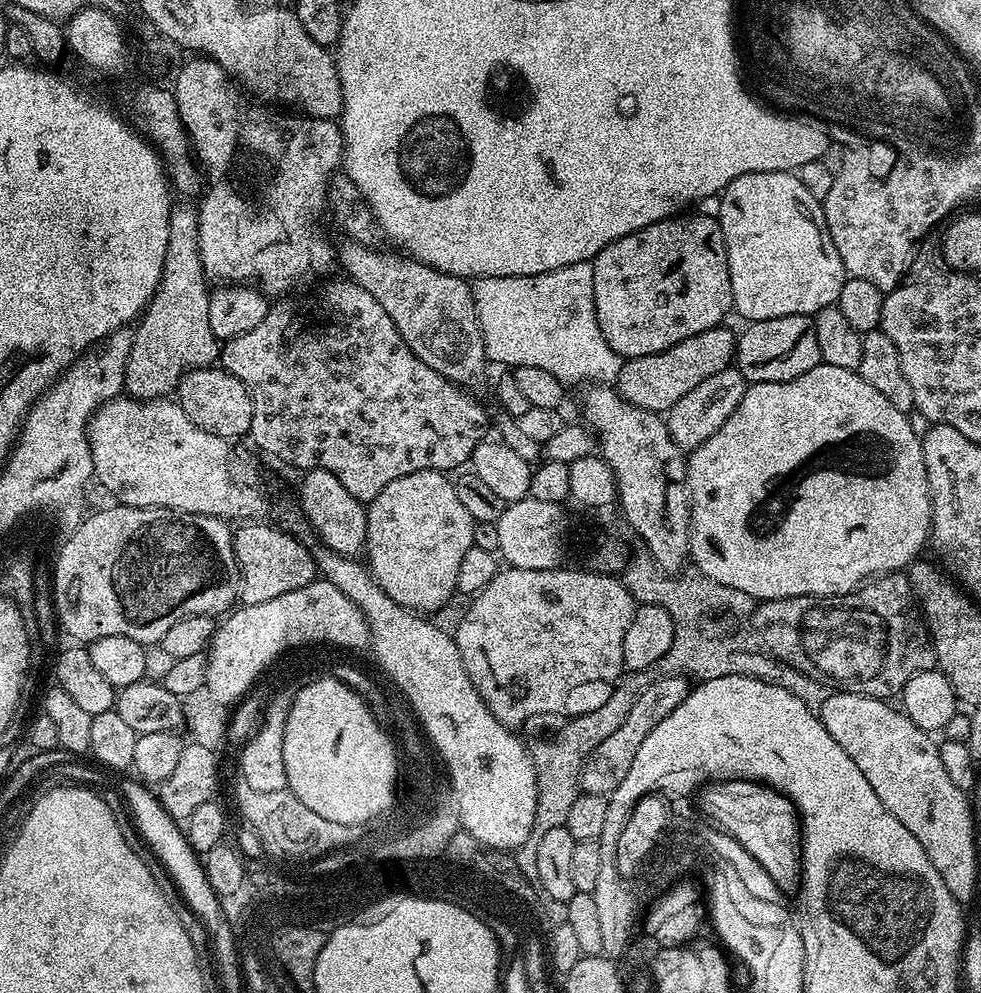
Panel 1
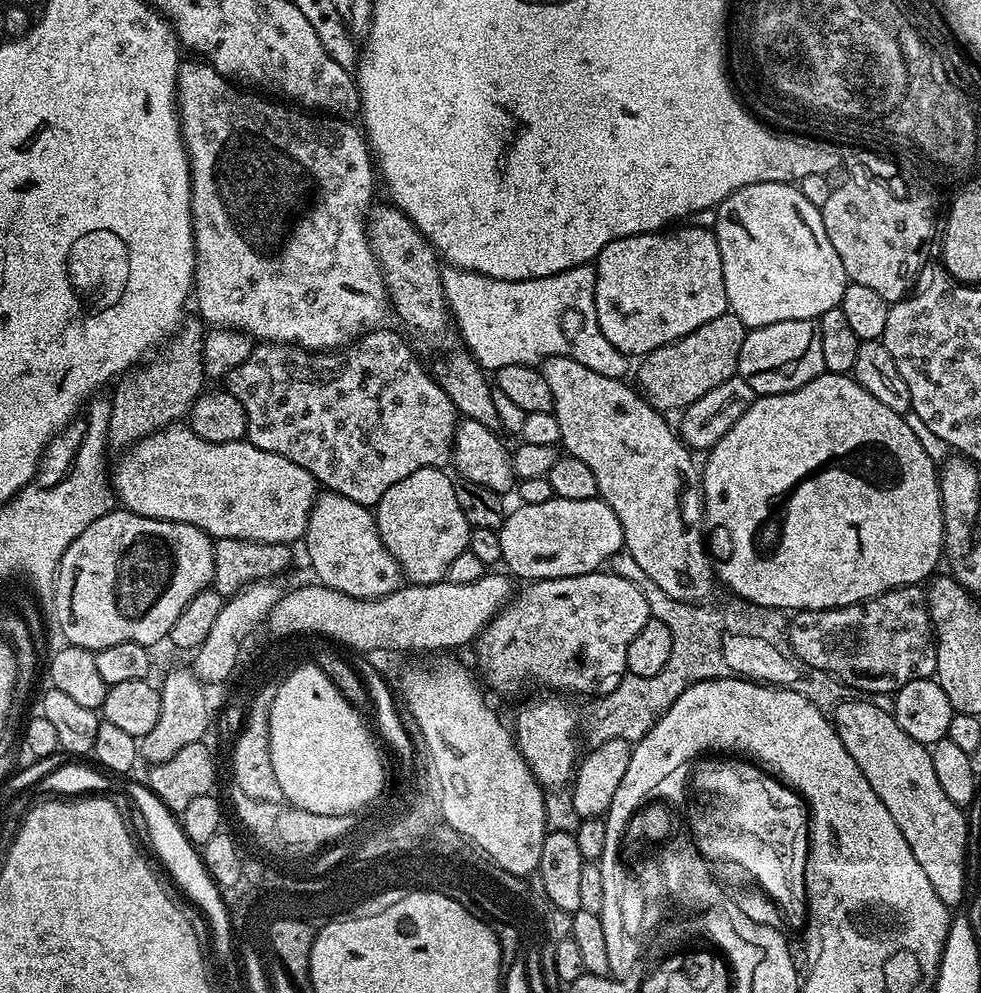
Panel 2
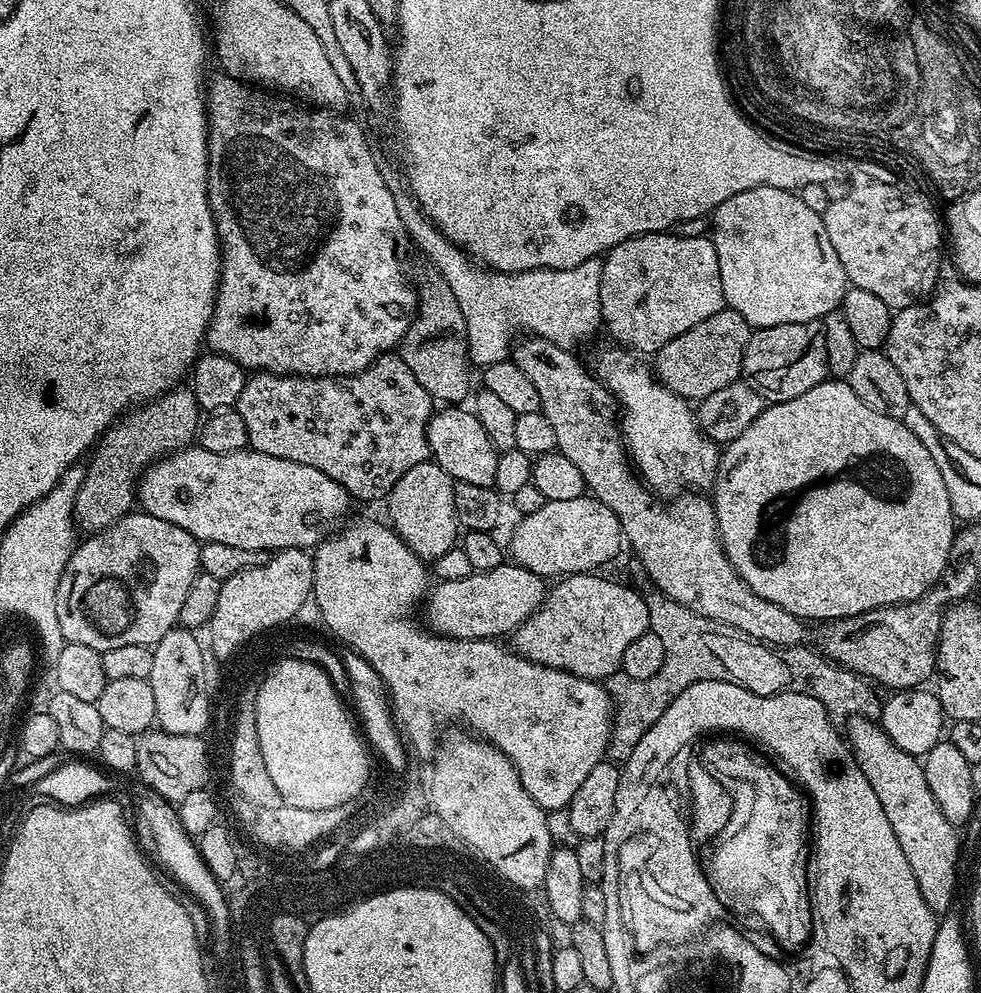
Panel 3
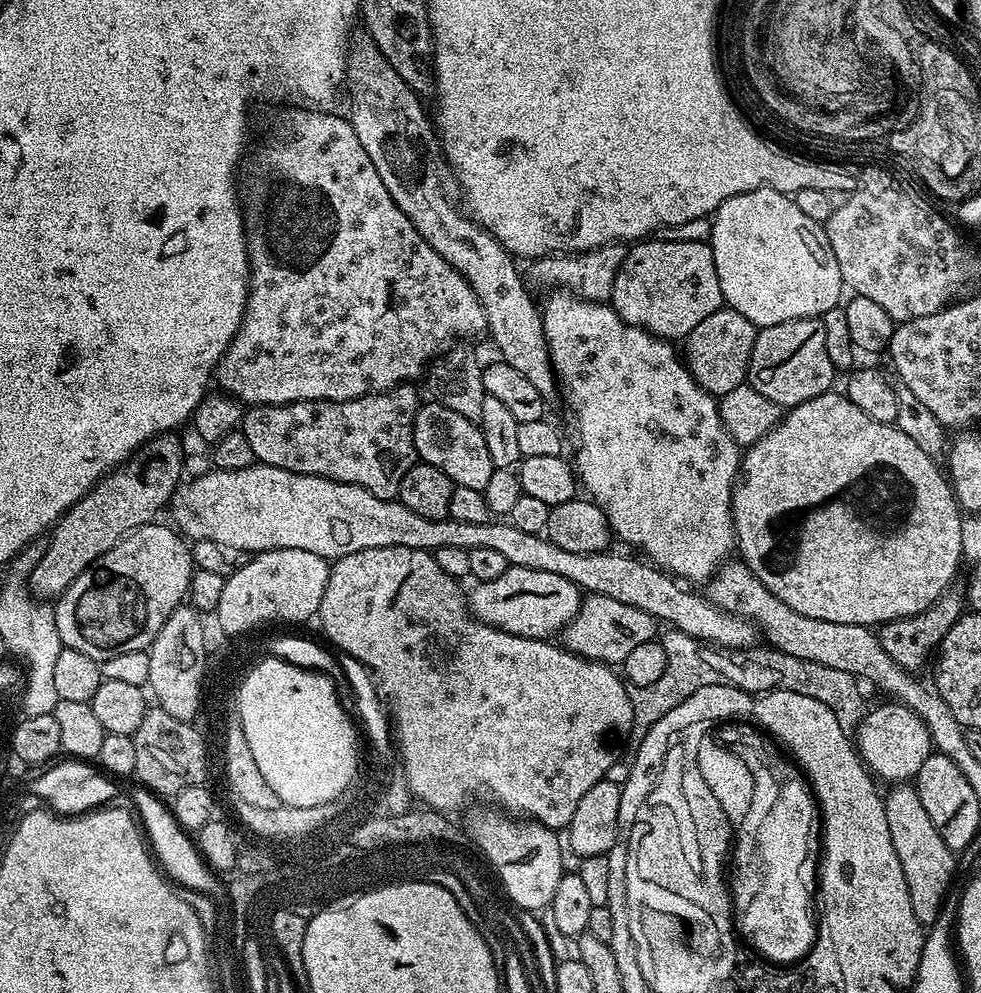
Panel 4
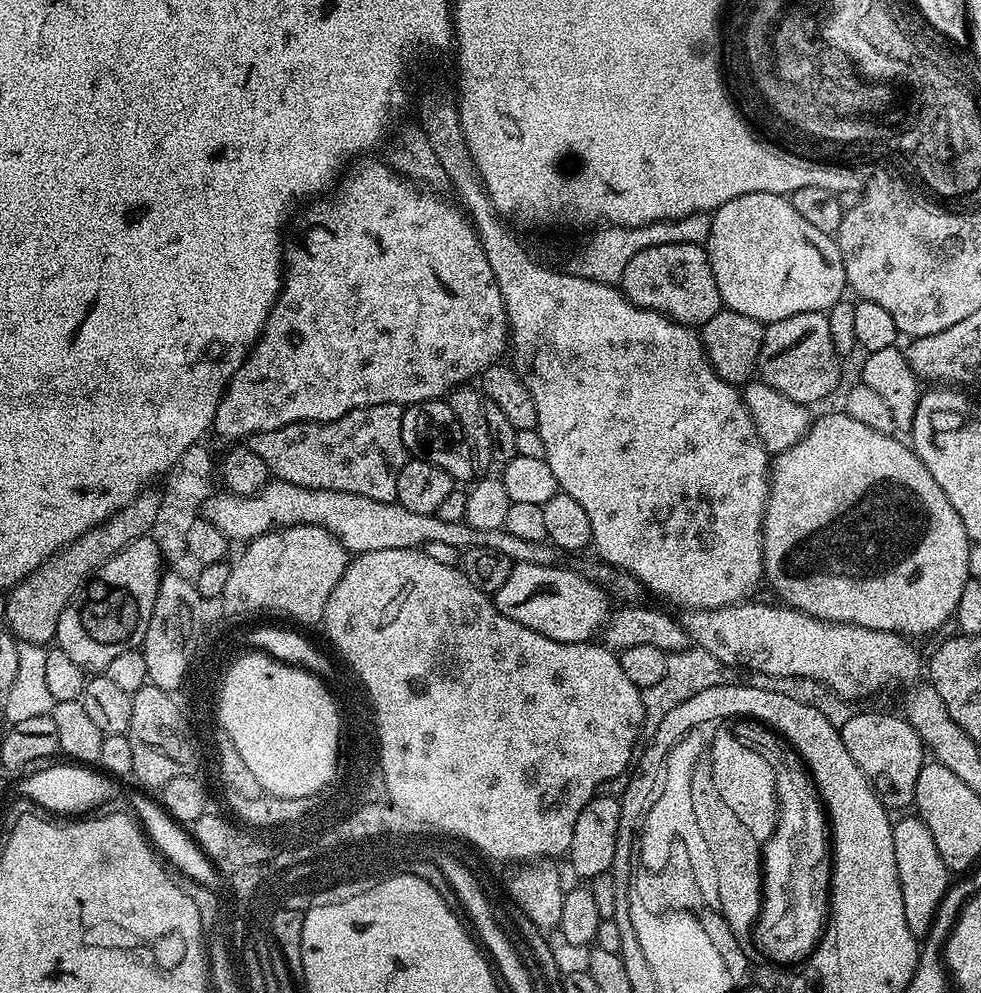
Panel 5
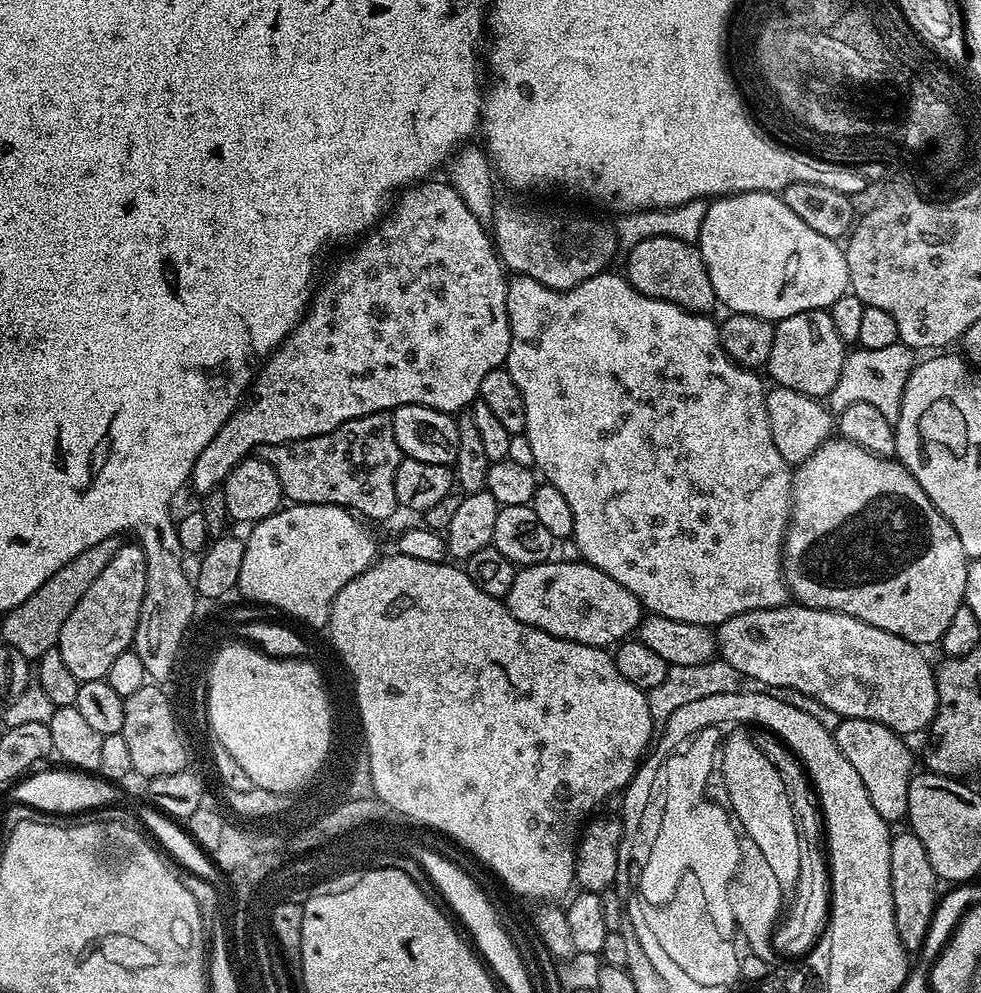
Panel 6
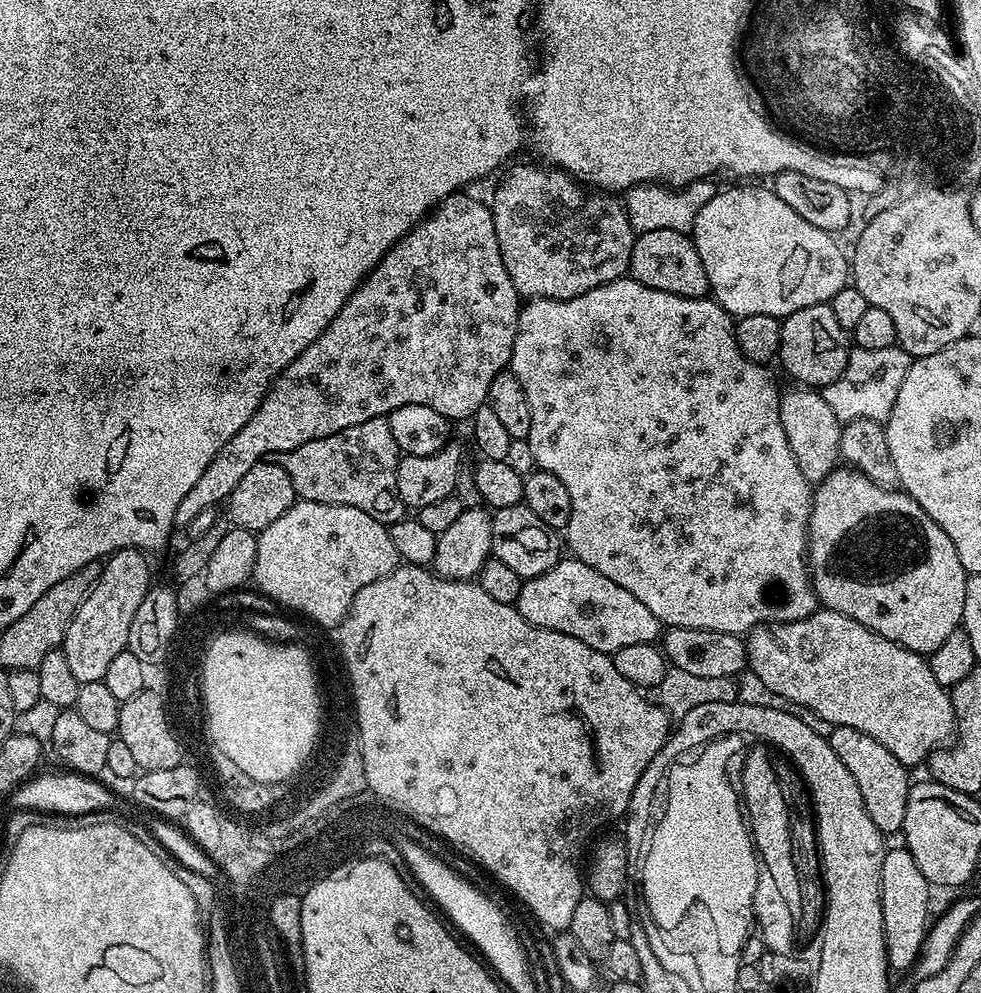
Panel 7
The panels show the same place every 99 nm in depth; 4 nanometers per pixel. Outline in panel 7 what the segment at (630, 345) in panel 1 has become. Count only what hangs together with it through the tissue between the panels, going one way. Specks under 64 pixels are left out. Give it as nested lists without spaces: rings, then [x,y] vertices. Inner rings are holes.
[[[650,230],[637,235],[630,250],[631,279],[650,286],[650,290],[666,290],[666,294],[678,294],[682,298],[705,298],[709,295],[706,266],[698,258],[691,235],[678,230]]]

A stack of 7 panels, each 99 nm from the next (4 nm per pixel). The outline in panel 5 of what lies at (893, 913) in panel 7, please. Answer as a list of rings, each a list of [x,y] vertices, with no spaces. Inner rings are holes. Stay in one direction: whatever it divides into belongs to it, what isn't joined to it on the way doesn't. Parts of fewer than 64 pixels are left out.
[[[916,814],[901,816],[904,817],[893,823],[892,833],[894,834],[894,862],[898,866],[898,882],[902,886],[902,910],[906,914],[906,926],[910,926],[910,934],[924,938],[931,930],[943,896],[948,892],[950,873],[946,862],[942,862],[942,854],[938,854],[938,846],[934,846],[934,836],[930,834],[930,828],[926,826],[926,822],[922,822]]]

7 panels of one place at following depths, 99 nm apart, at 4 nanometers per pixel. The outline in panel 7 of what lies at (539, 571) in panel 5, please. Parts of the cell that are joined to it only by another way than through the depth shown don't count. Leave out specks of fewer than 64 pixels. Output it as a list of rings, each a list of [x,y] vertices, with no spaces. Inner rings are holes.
[[[575,558],[561,559],[559,564],[546,570],[546,574],[527,577],[514,607],[522,614],[522,618],[526,618],[526,622],[530,622],[536,628],[554,630],[558,634],[570,634],[570,638],[578,638],[578,642],[586,642],[586,646],[609,654],[622,650],[622,646],[653,643],[662,632],[660,620],[654,618],[649,608],[642,606],[642,602],[634,598],[634,594],[622,590],[622,586],[610,582],[610,578],[605,578],[603,574],[598,574],[598,570]]]

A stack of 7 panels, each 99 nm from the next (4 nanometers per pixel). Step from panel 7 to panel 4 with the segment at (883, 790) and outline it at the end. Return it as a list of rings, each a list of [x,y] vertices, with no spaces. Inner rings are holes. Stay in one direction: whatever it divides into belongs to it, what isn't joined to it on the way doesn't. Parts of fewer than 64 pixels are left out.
[[[883,702],[876,709],[865,711],[860,725],[854,733],[854,743],[873,777],[888,782],[915,781],[918,770],[922,770],[922,762],[931,756],[934,749],[930,730],[926,730],[926,722],[914,714],[906,706],[895,702]]]

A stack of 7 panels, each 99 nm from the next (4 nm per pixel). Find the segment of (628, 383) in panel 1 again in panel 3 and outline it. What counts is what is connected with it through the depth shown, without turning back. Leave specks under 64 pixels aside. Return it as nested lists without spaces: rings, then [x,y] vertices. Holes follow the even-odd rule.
[[[726,306],[718,310],[718,314],[710,314],[706,322],[690,326],[686,334],[670,338],[666,346],[658,349],[654,354],[654,375],[661,384],[683,400],[705,400],[710,394],[722,390],[722,386],[730,386],[741,379],[742,358],[753,331],[752,325],[746,322],[746,318],[742,318],[742,314],[738,314],[738,310]]]

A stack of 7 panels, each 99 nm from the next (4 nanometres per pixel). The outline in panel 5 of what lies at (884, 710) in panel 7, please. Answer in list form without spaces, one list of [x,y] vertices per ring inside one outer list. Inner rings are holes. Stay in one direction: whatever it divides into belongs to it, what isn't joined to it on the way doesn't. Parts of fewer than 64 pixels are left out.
[[[741,602],[710,610],[689,608],[679,613],[678,619],[684,627],[684,633],[695,647],[706,650],[706,654],[718,658],[718,662],[729,669],[745,668],[748,672],[761,672],[765,678],[774,676],[810,678],[822,682],[831,692],[837,692],[849,702],[876,696],[887,688],[898,687],[899,684],[912,686],[921,679],[922,660],[920,664],[919,654],[898,632],[879,632],[853,624],[831,624],[829,620],[815,620],[813,616],[799,612],[797,608],[789,608],[780,602],[748,603],[752,602]]]

